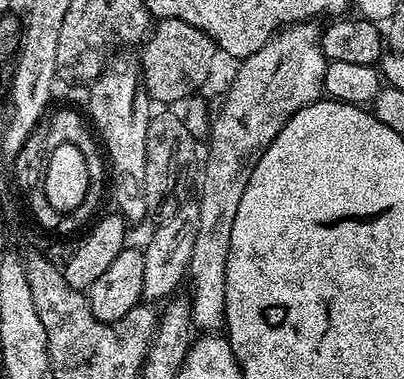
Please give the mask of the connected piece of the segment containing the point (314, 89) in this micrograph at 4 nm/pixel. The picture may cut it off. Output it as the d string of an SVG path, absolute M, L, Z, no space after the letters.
M308 21L305 23L292 23L289 27L284 27L278 35L275 35L257 53L253 53L248 59L242 60L235 71L235 76L231 79L231 88L227 91L227 96L223 99L223 104L219 107L219 116L214 116L210 124L209 142L211 141L211 156L207 159L207 164L203 167L203 192L197 196L199 205L199 224L197 225L197 241L193 245L193 257L189 268L189 287L191 283L192 291L189 294L191 305L191 322L194 330L199 333L215 333L224 326L225 323L225 269L227 268L227 258L229 257L229 237L233 237L233 221L237 218L237 209L241 206L241 197L245 193L245 185L249 185L249 177L253 177L253 169L257 169L257 161L261 161L263 151L281 133L281 129L293 118L302 107L308 107L310 103L316 102L324 94L323 78L325 77L328 60L322 53L320 43L321 27L318 22Z

